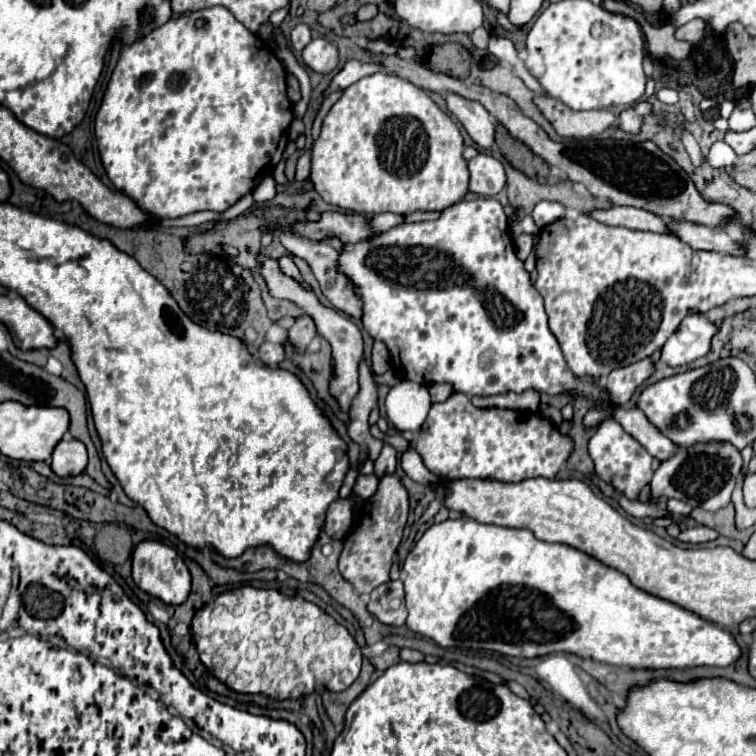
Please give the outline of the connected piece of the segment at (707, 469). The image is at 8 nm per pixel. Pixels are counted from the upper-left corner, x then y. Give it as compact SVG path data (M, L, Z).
M694 443L690 447L676 447L676 453L662 461L652 479L654 497L674 497L692 507L706 511L720 511L730 503L730 495L738 479L742 477L742 455L732 443Z

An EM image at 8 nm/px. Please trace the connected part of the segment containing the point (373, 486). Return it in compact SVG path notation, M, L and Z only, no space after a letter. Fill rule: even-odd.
M374 473L372 475L358 475L356 485L354 485L354 493L360 495L362 499L370 499L376 493L378 483L380 483L380 479Z

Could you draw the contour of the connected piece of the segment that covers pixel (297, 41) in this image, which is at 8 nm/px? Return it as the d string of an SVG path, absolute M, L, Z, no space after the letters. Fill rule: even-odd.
M304 23L296 25L296 27L292 29L290 41L292 41L292 47L294 47L296 51L302 51L302 49L312 41L312 37L310 37L310 27L304 25Z

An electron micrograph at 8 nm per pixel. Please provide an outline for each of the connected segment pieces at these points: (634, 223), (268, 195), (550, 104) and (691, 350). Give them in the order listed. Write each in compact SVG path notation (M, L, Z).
M610 207L610 209L594 209L588 213L588 217L604 223L604 225L620 225L628 229L640 229L640 231L652 231L652 233L666 233L664 231L664 219L652 215L650 211L636 209L636 207Z
M267 175L252 192L253 199L257 202L272 200L277 195L276 181L272 175Z
M536 97L536 105L544 113L544 117L554 125L556 133L560 137L570 137L570 139L586 139L592 135L600 135L618 119L608 109L572 111L570 107L564 107L560 99L552 97Z
M688 311L676 333L662 347L662 361L672 367L690 365L710 351L710 341L718 333L718 325L708 319L708 313Z

